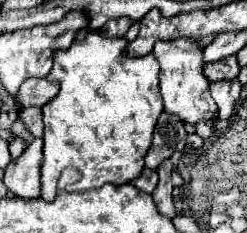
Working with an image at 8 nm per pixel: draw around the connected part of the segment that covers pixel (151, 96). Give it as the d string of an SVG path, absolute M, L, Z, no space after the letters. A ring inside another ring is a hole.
M88 32L84 42L74 42L68 50L60 50L54 56L54 68L48 80L60 82L60 92L50 100L44 112L44 164L42 164L42 198L52 202L56 198L56 184L66 166L74 166L82 172L80 182L66 186L66 192L80 192L100 188L104 184L122 186L138 178L144 170L144 156L152 142L152 132L162 114L162 96L158 90L158 62L152 54L142 58L126 58L124 38L106 38L98 32Z

